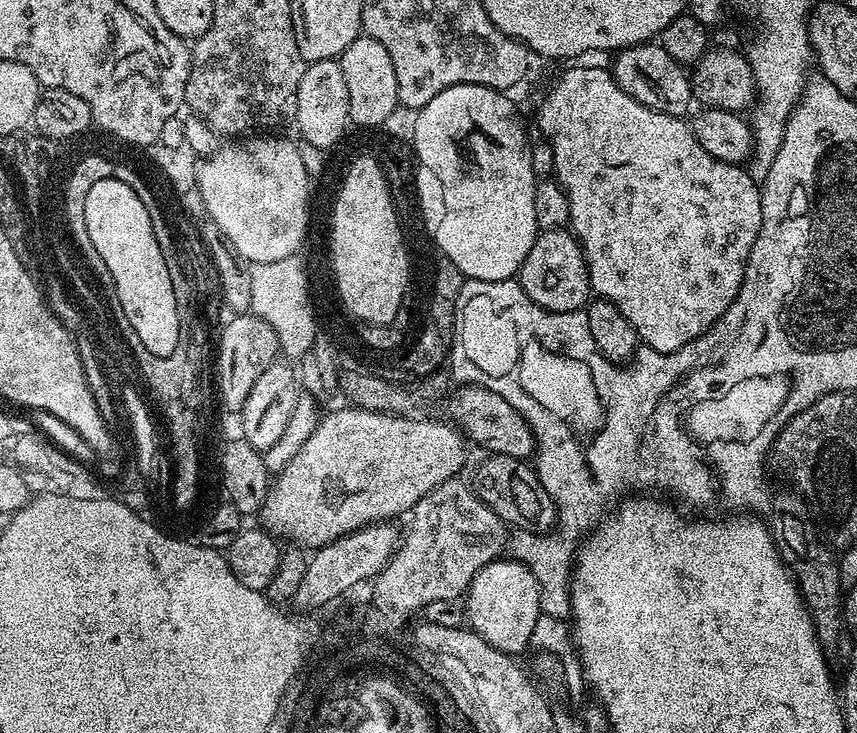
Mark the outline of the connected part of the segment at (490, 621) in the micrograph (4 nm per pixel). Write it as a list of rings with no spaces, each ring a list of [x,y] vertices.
[[[497,558],[487,563],[474,576],[466,593],[468,600],[467,627],[490,642],[498,650],[508,656],[519,657],[519,652],[528,652],[534,624],[537,622],[540,610],[540,587],[523,563],[515,558]]]

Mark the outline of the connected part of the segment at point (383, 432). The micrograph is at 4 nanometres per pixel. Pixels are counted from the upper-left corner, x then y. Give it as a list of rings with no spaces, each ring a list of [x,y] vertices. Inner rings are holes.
[[[353,406],[345,407],[330,413],[329,416],[325,415],[316,425],[314,434],[310,434],[310,438],[306,438],[302,450],[298,450],[298,454],[294,458],[290,458],[290,462],[283,470],[275,473],[268,490],[268,497],[258,513],[259,519],[264,519],[262,524],[267,531],[280,538],[285,536],[286,539],[292,540],[288,542],[295,542],[305,549],[310,548],[308,550],[320,549],[325,544],[334,542],[338,537],[346,535],[348,532],[357,531],[368,524],[392,522],[397,519],[395,516],[400,516],[403,512],[404,515],[411,513],[419,500],[426,494],[430,494],[430,490],[434,490],[442,482],[459,477],[463,473],[460,471],[464,468],[464,459],[467,458],[468,453],[470,456],[469,449],[462,444],[462,434],[451,423],[445,422],[443,424],[440,420],[410,420],[414,418],[409,418],[407,415],[389,415],[387,412],[372,412],[369,409]]]

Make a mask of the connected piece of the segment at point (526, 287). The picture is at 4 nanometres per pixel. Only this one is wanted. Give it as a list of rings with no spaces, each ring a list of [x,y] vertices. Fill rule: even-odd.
[[[568,228],[540,232],[518,273],[522,290],[535,304],[551,312],[579,312],[589,303],[588,267],[579,240]]]

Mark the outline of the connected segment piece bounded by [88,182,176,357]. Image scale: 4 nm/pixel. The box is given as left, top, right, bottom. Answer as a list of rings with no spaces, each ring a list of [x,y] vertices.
[[[96,184],[92,196],[88,196],[88,229],[90,242],[94,242],[94,250],[102,254],[102,262],[110,270],[110,278],[114,278],[118,300],[127,321],[141,338],[144,346],[148,347],[154,356],[168,356],[168,344],[176,344],[175,319],[168,313],[168,280],[160,280],[162,272],[162,254],[157,251],[154,230],[144,216],[144,206],[138,202],[138,196],[132,196],[124,184]]]

